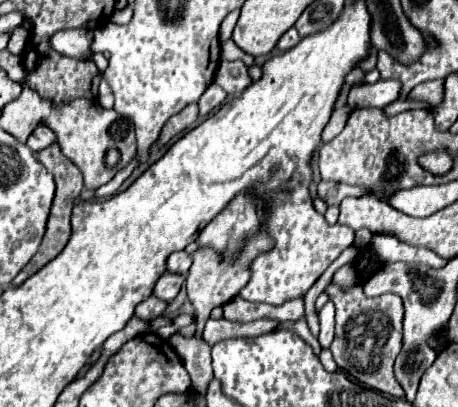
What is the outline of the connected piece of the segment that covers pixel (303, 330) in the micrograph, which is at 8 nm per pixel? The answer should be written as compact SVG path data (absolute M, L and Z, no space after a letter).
M302 318L296 322L282 322L280 323L280 326L278 326L278 330L279 329L288 329L296 332L306 343L308 343L313 348L314 353L317 355L317 357L319 357L321 352L320 344L317 338L312 335L305 318Z

